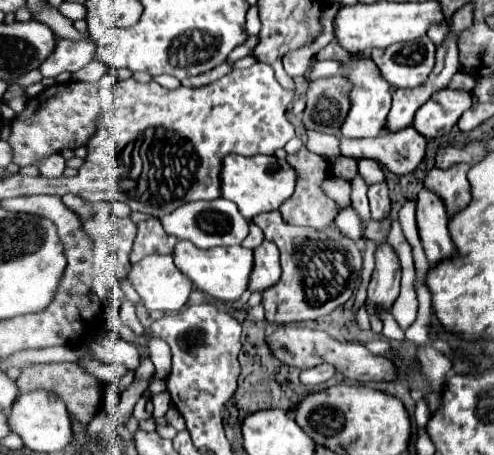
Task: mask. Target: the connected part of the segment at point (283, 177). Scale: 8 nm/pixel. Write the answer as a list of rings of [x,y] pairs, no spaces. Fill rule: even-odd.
[[[228,154],[224,156],[220,168],[220,196],[232,200],[240,208],[240,214],[248,220],[252,220],[256,214],[278,210],[280,204],[292,196],[294,184],[294,170],[286,164],[286,160],[278,160],[276,156]]]

